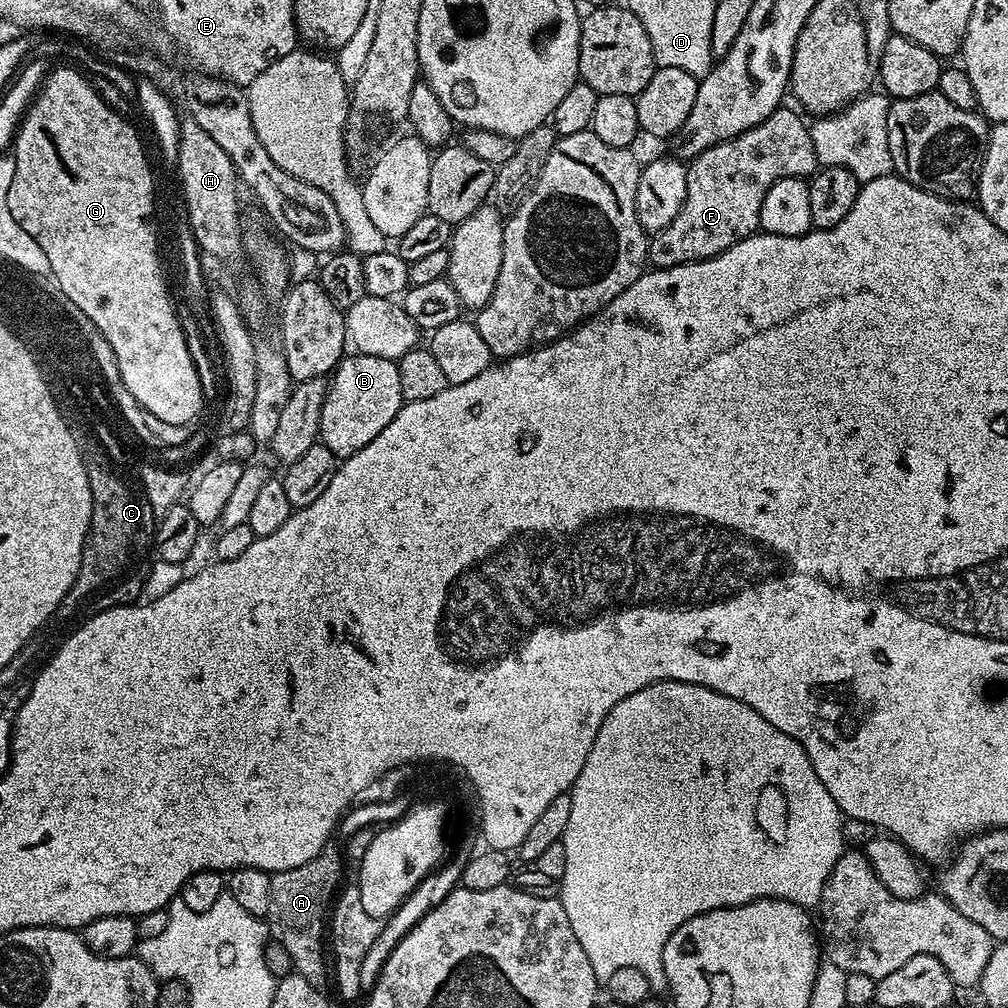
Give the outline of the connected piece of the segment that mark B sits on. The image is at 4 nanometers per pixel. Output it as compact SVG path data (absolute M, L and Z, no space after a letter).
M345 355L336 365L326 384L320 411L319 443L325 444L337 458L353 456L362 446L374 442L398 414L406 402L402 398L402 382L398 382L398 363L386 358Z

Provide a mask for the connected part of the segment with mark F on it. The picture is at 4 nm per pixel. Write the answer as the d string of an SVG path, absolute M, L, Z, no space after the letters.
M781 106L770 118L758 122L758 126L694 157L688 164L686 202L682 202L678 218L649 239L648 264L652 268L693 264L722 254L722 250L759 229L762 198L766 198L766 190L774 182L782 178L808 178L817 171L812 133L809 125L804 125L805 117L796 112Z

